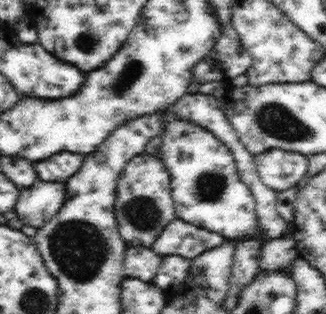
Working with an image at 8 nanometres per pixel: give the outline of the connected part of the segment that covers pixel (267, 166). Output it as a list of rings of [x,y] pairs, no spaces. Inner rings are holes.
[[[281,148],[269,149],[254,159],[263,184],[276,191],[295,188],[308,170],[305,155]]]

